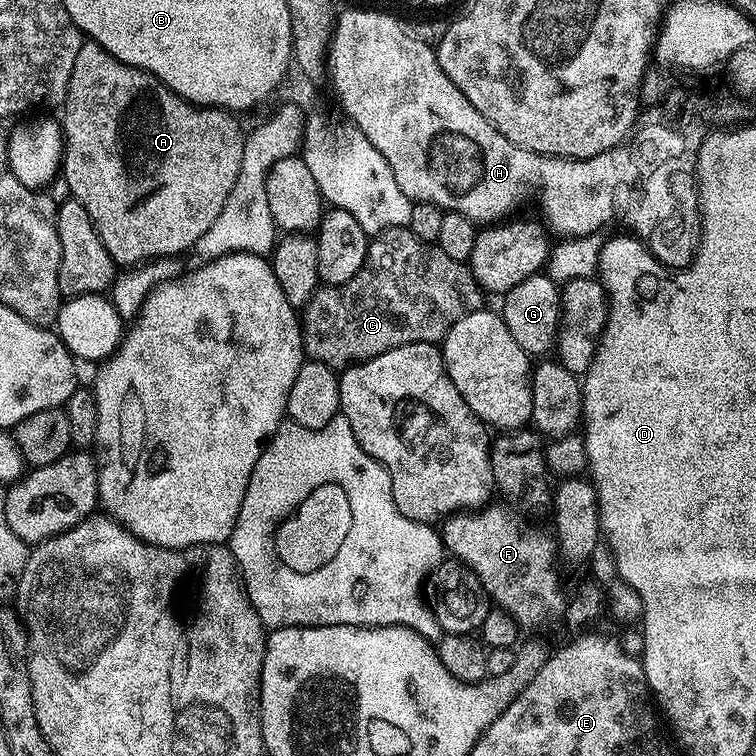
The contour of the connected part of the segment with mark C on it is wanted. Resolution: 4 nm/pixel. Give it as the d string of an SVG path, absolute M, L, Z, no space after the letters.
M407 226L388 228L371 237L366 262L345 284L317 288L312 301L302 309L304 351L311 359L340 370L351 362L368 360L391 348L407 344L436 344L466 314L485 307L486 293L463 260L450 258L440 245L418 238Z

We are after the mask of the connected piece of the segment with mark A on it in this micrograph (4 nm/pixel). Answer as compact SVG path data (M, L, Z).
M85 39L78 50L78 59L74 61L74 71L70 74L70 86L66 90L66 98L62 105L62 127L64 129L64 158L62 161L62 178L68 183L71 199L82 202L82 206L86 206L86 214L90 214L90 222L94 222L94 230L98 234L98 238L102 242L102 246L106 248L113 263L117 266L144 266L147 260L163 261L165 258L176 258L179 252L195 249L198 238L202 238L202 234L206 234L206 230L210 230L210 226L214 226L214 218L218 218L218 214L222 214L222 206L226 206L226 198L230 198L230 190L234 190L234 182L238 182L238 170L242 170L242 150L244 149L245 129L240 129L240 124L233 113L221 108L202 108L192 104L188 100L183 100L178 94L174 94L174 90L170 90L158 78L154 78L150 72L143 72L141 68L134 66L126 66L122 62L118 62L116 58L111 56L106 50L102 50L102 46L98 46L94 41Z

